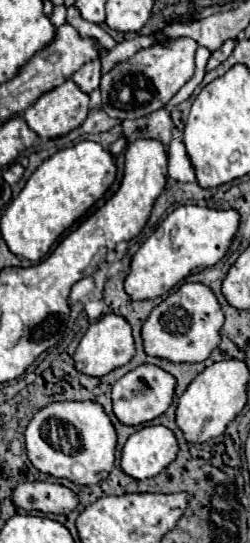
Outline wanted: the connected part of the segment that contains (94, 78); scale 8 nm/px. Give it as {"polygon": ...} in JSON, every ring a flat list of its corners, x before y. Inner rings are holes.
{"polygon":[[92,59,90,63,82,65,82,67,72,75,72,79,74,79,74,83,76,83,82,91,92,93,92,91,100,85,100,69,102,69,100,59]]}

